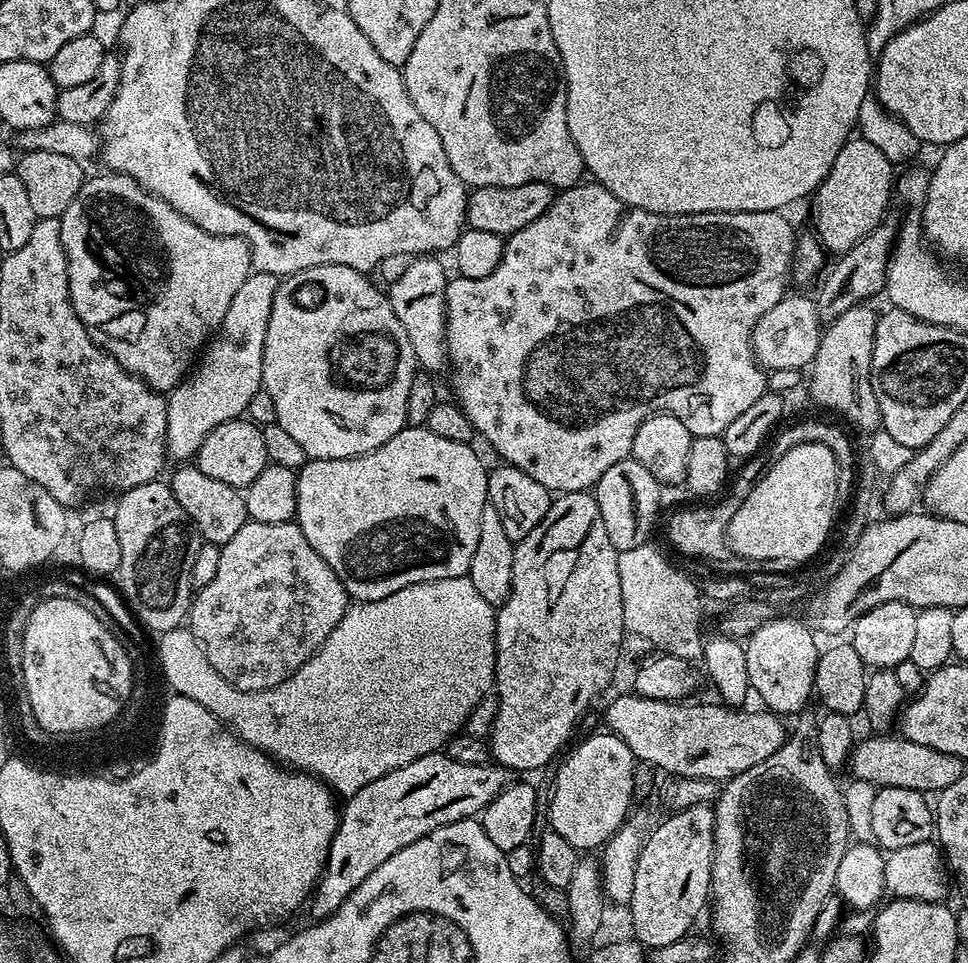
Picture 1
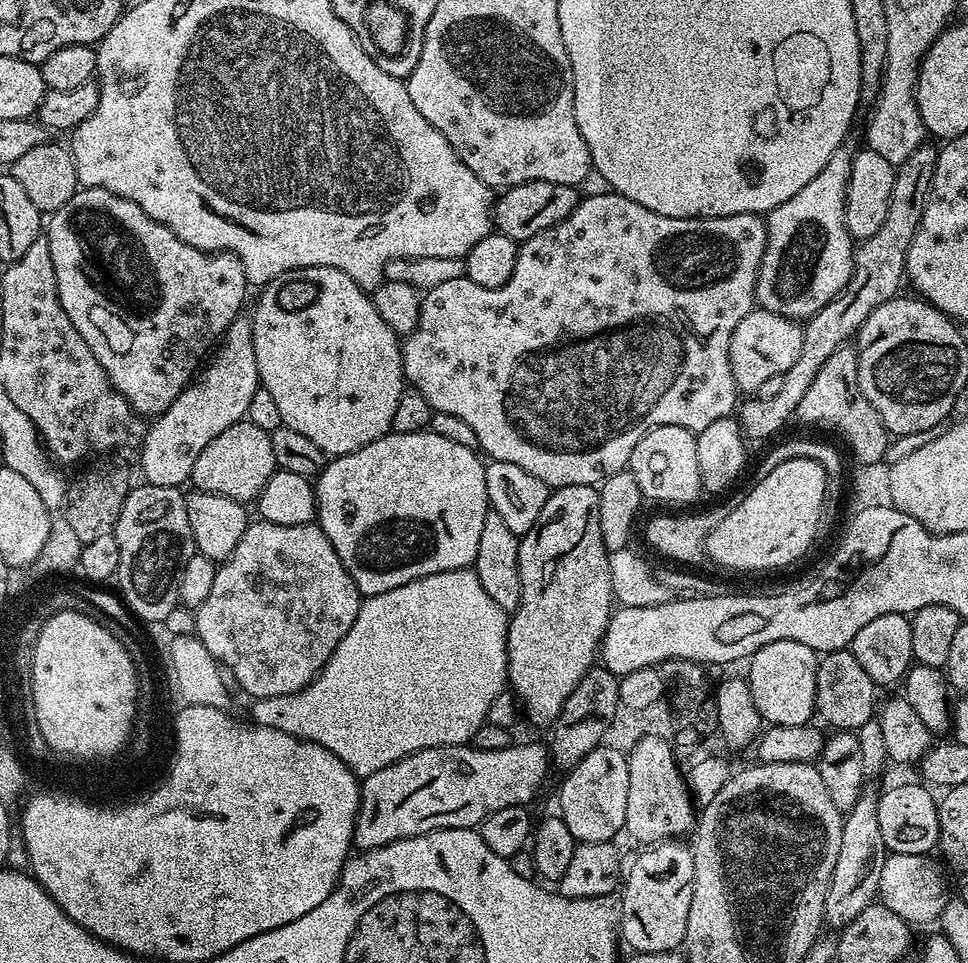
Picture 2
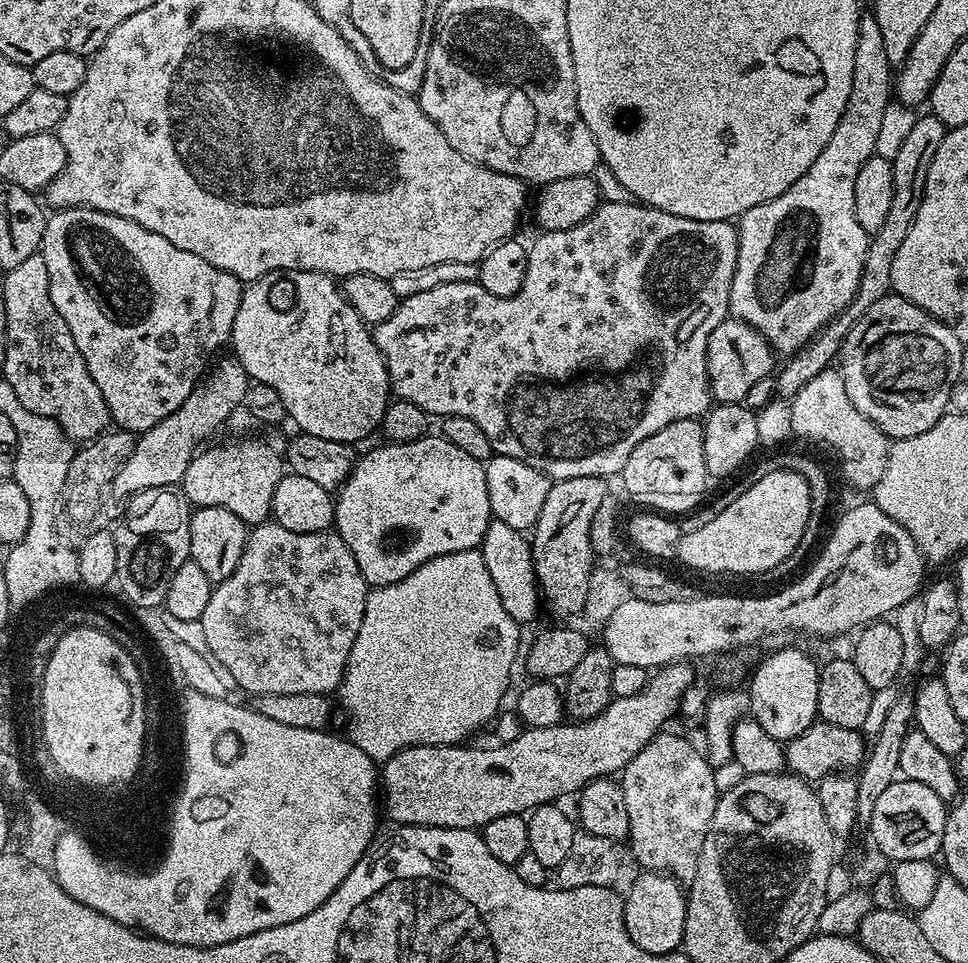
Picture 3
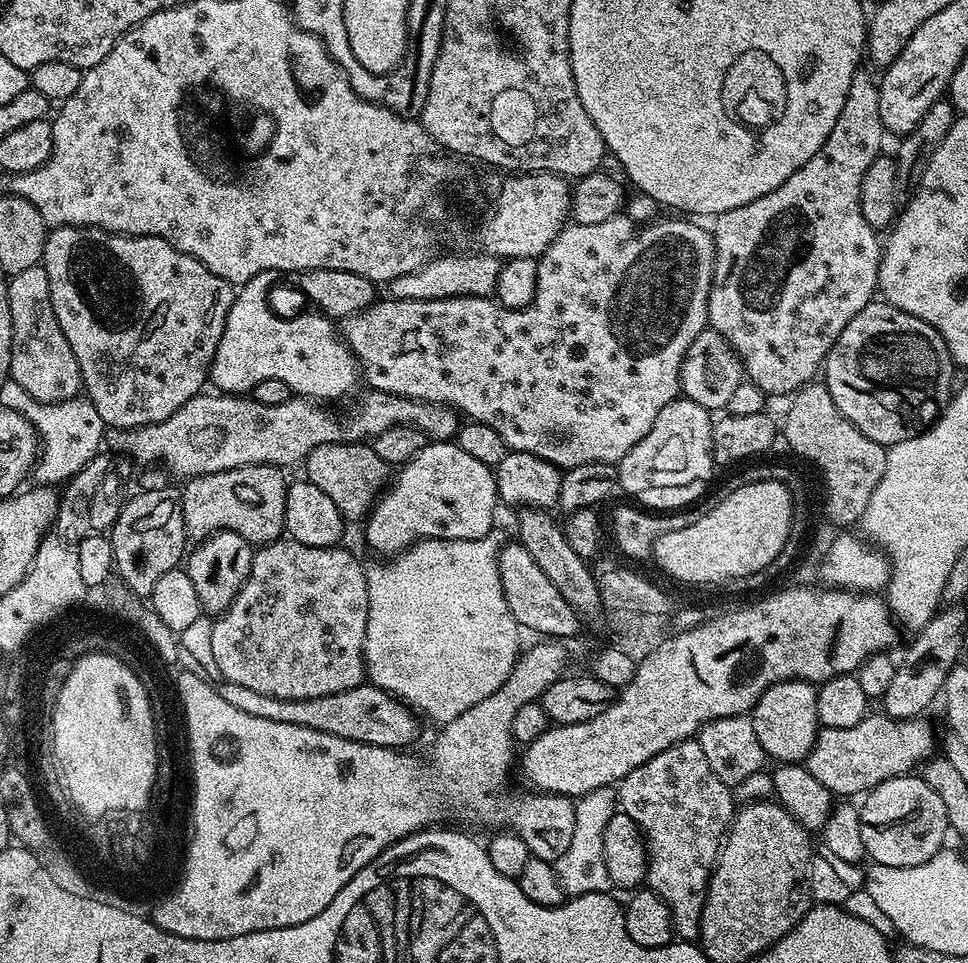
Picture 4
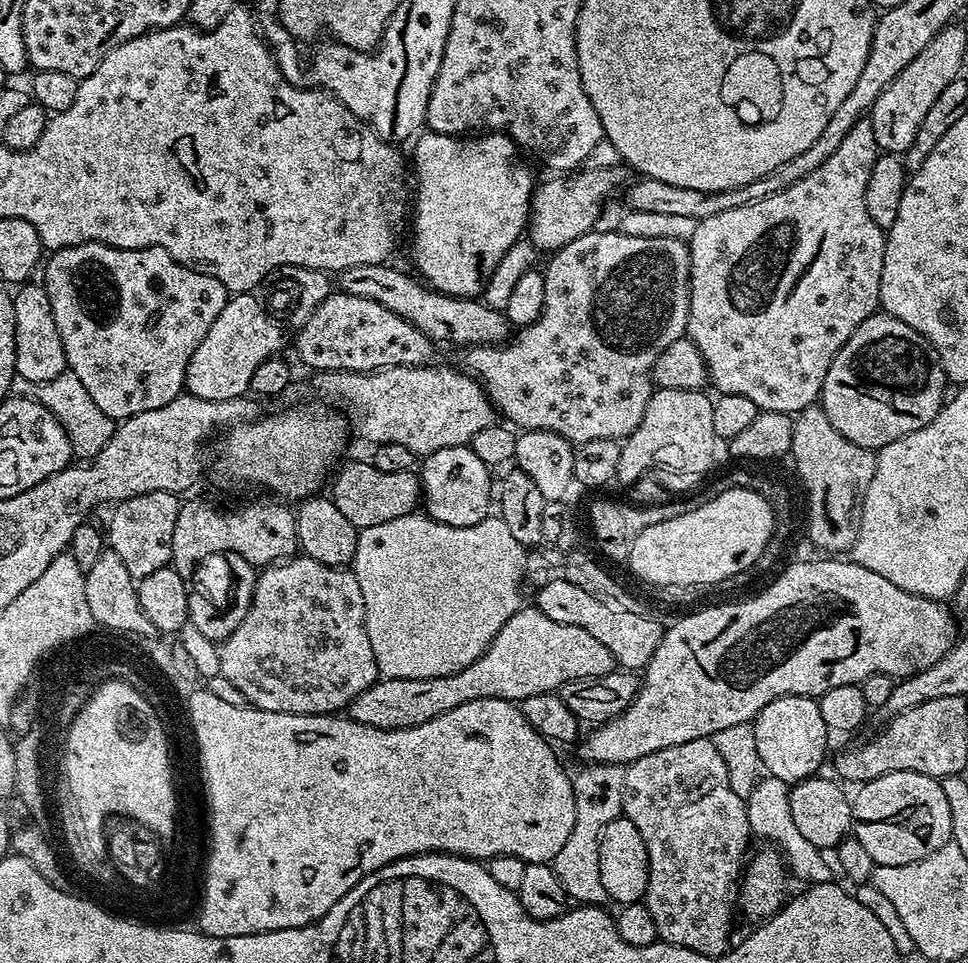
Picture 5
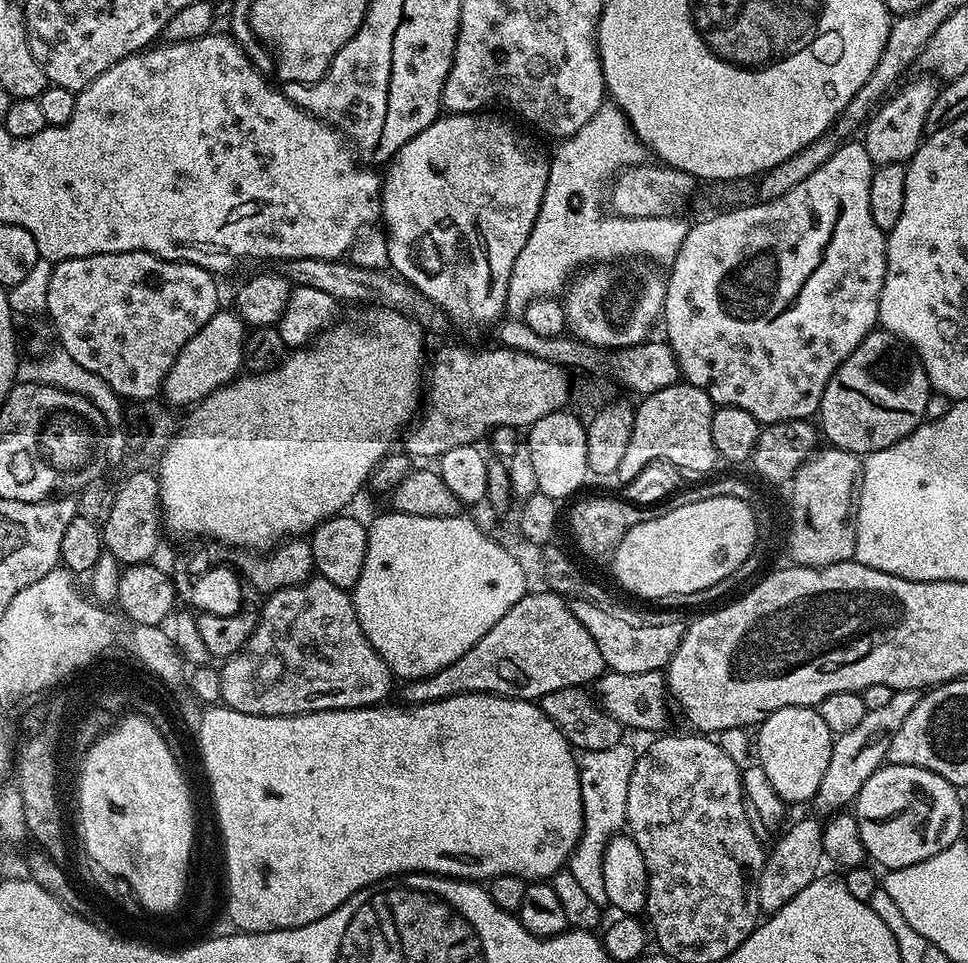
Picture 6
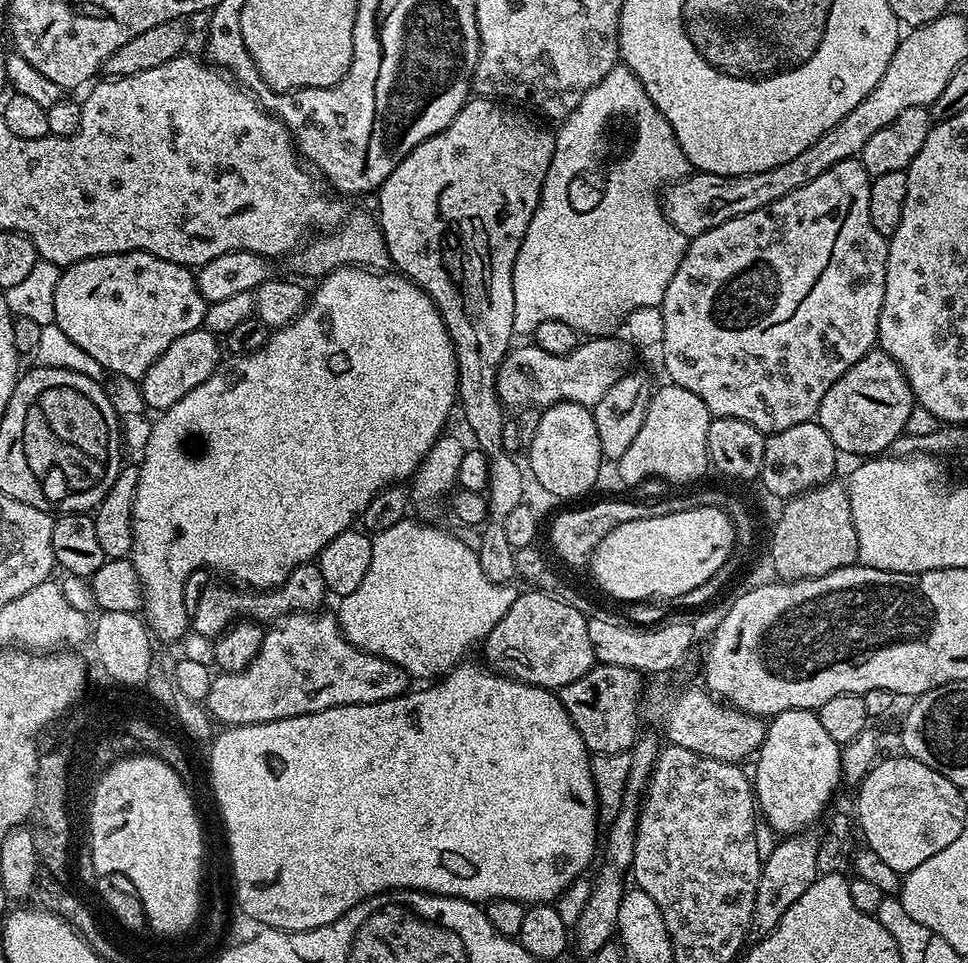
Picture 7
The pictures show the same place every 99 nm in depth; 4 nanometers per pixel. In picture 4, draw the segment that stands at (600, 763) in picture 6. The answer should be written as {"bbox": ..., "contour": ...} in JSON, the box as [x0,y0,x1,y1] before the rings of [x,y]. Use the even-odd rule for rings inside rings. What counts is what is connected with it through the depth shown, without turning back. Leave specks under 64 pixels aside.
{"bbox":[554,786,618,897],"contour":[[[609,786],[590,790],[584,796],[579,797],[575,805],[574,834],[570,834],[570,846],[566,846],[566,850],[562,850],[562,854],[554,862],[562,890],[569,897],[595,892],[611,893],[614,885],[606,870],[604,835],[610,818],[618,810],[617,789]]]}

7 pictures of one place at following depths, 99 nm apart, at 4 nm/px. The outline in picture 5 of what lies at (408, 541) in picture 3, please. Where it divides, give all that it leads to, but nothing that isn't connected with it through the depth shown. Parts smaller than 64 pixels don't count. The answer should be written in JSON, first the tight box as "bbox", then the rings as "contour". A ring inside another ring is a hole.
{"bbox":[418,446,493,526],"contour":[[[471,446],[438,450],[423,457],[418,475],[422,485],[422,504],[427,515],[446,526],[475,526],[481,524],[493,511],[493,473],[482,462],[482,458],[474,454]]]}

